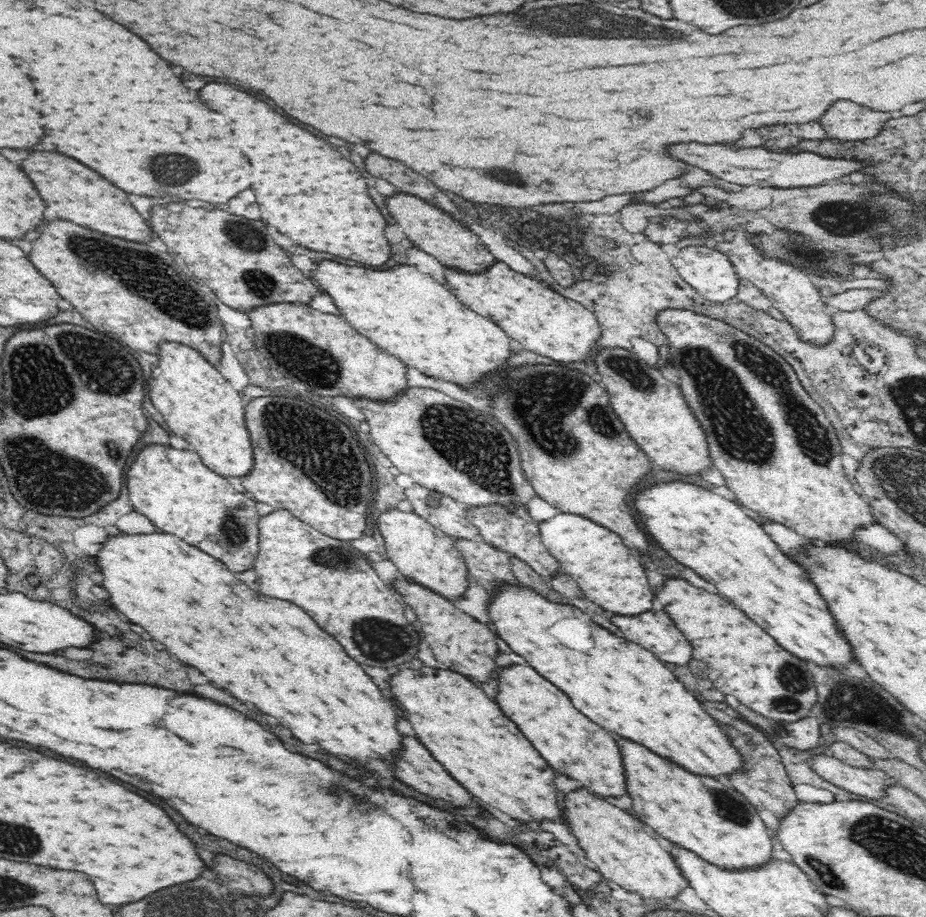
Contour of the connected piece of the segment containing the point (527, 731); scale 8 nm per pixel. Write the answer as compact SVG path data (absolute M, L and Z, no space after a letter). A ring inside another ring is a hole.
M508 666L500 669L501 672L497 678L500 690L496 694L498 696L496 702L502 707L504 713L520 727L520 731L526 735L526 738L530 740L530 743L537 751L550 762L550 766L554 766L556 772L578 780L584 789L602 798L628 796L627 770L624 769L623 752L619 743L613 737L613 733L592 722L592 719L582 714L570 702L570 698L564 694L563 690L558 690L554 684L544 680L536 670L532 670L528 666L526 668L524 666Z

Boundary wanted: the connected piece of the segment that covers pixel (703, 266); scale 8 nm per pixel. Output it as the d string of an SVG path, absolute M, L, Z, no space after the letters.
M690 245L679 250L677 256L672 259L672 265L678 275L706 300L722 304L736 299L739 278L731 260L719 250L712 250L706 246Z

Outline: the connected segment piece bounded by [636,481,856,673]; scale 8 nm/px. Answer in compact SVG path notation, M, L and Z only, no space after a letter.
M678 481L646 488L636 498L636 508L664 550L714 584L732 604L742 606L740 610L758 622L786 652L836 673L844 673L856 664L854 646L838 628L828 602L808 572L786 556L764 530L762 520L738 502L696 484Z

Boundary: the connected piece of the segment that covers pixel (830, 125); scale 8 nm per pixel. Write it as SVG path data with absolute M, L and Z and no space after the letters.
M842 100L842 102L836 102L828 110L828 116L824 116L824 120L820 122L830 138L842 138L848 142L856 142L856 140L878 136L884 130L884 124L892 118L896 116L886 114L886 112L882 114L882 112L864 110L862 106Z

